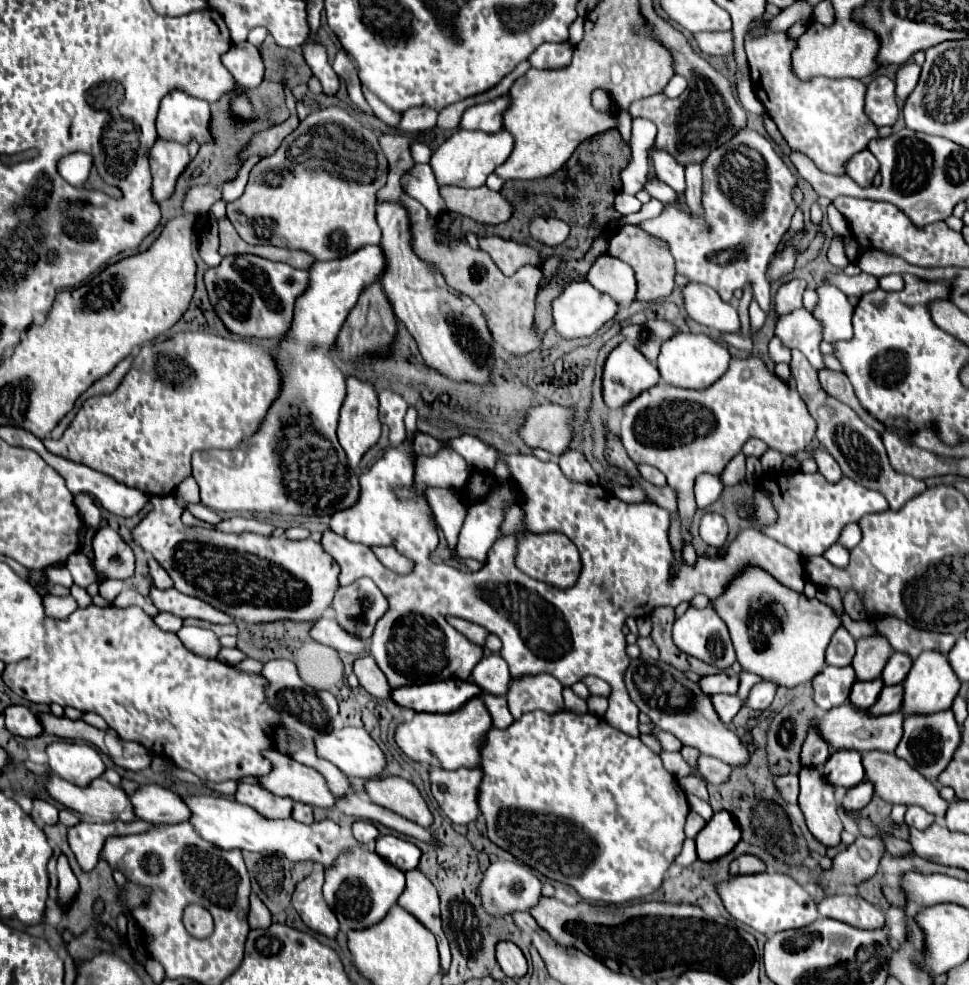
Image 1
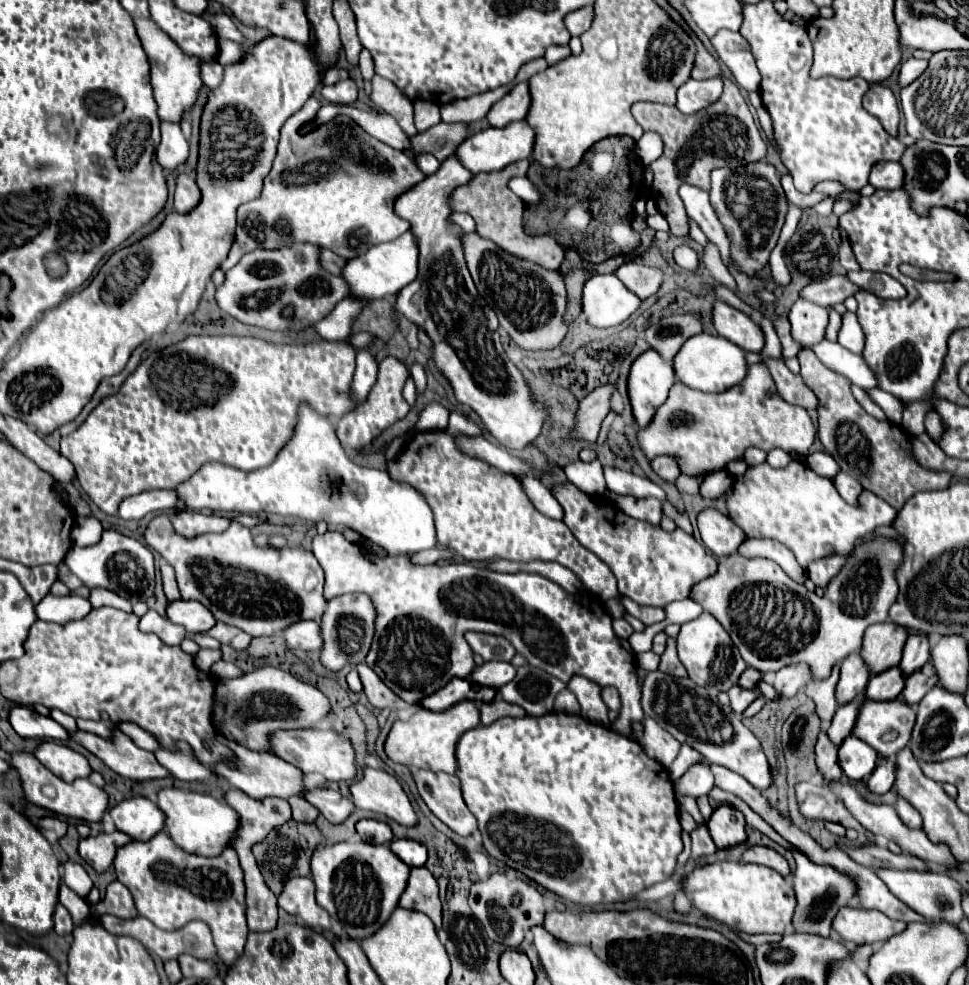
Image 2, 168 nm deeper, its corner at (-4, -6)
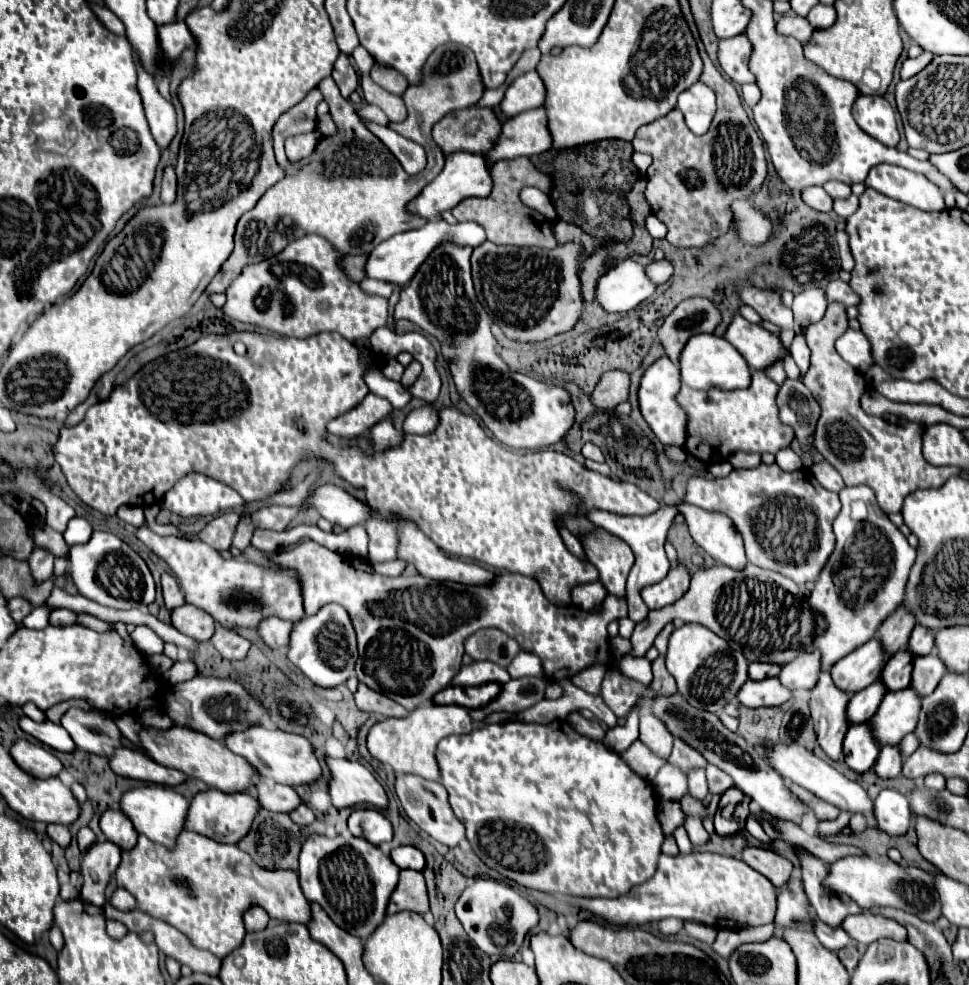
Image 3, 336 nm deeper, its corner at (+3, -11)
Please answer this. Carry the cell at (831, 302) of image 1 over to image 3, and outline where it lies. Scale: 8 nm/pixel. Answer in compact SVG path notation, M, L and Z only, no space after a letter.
M848 328L838 340L836 340L836 350L838 354L852 364L856 370L864 372L872 364L872 354L870 354L870 342L862 336L860 330Z

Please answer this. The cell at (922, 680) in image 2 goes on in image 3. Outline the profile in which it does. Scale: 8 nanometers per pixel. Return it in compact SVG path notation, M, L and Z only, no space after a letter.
M932 650L928 656L914 660L910 688L916 690L920 696L928 696L938 686L944 674L946 674L946 668L942 660L936 656L936 650Z

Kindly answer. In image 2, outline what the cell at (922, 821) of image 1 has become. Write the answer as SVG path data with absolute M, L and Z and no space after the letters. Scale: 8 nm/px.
M897 799L895 811L897 811L899 819L901 819L907 827L911 827L911 829L919 829L919 827L921 827L921 815L919 815L919 811L917 811L911 803L907 803L905 799Z

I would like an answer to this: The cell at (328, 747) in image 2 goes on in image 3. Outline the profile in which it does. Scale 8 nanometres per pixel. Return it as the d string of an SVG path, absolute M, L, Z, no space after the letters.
M254 726L254 728L248 728L246 732L234 732L234 734L226 736L224 744L234 754L248 758L264 778L272 778L274 782L288 784L288 786L300 786L300 784L312 784L318 778L322 778L322 766L316 760L314 746L302 734L284 732L280 728L268 730L262 726Z

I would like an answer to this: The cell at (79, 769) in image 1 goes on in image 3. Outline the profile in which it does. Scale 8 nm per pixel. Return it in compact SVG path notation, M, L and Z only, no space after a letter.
M18 740L10 748L10 754L14 762L34 778L46 780L50 776L58 776L64 770L64 764L54 754L50 754L44 746L28 740Z

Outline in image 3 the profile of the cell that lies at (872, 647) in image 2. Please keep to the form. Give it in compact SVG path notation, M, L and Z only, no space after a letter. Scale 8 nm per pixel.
M904 608L892 612L892 616L888 616L880 624L878 638L882 642L886 658L894 656L894 652L902 652L904 648L908 648L910 632L912 632L914 626L916 626L914 616L910 616L910 612L906 612Z

